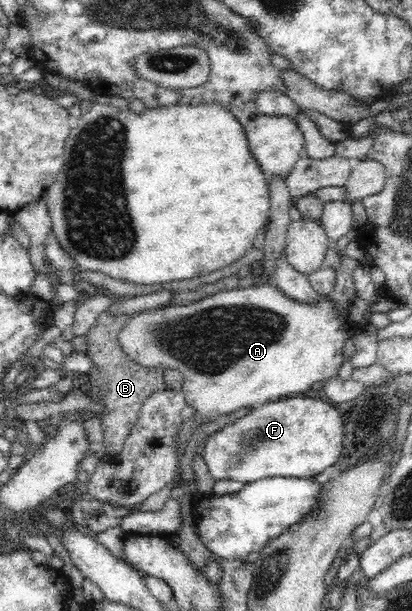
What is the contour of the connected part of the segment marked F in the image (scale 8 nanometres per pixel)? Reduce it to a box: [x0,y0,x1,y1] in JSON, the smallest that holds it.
[204,396,343,485]

